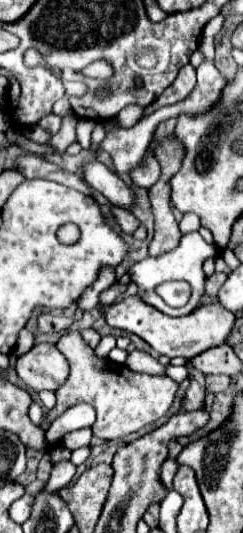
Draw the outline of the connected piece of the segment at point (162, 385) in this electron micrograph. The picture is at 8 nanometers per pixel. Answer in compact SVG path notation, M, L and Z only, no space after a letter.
M79 332L63 334L57 342L57 348L69 360L69 376L65 384L55 390L57 404L47 414L49 422L53 422L59 414L63 414L69 406L87 402L97 412L97 420L93 424L93 436L103 440L117 440L131 432L137 432L145 424L159 420L171 408L179 384L173 382L169 376L139 374L123 364L99 358L95 356L94 350L81 340Z

